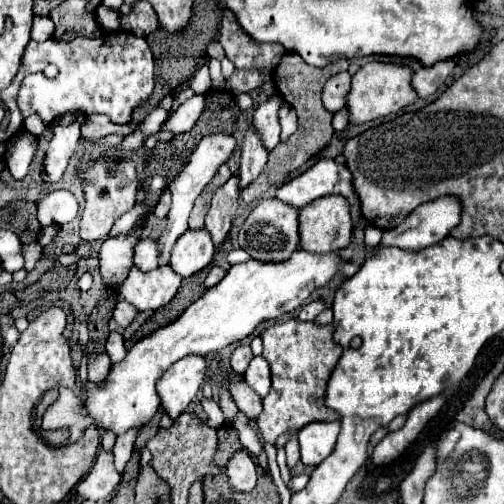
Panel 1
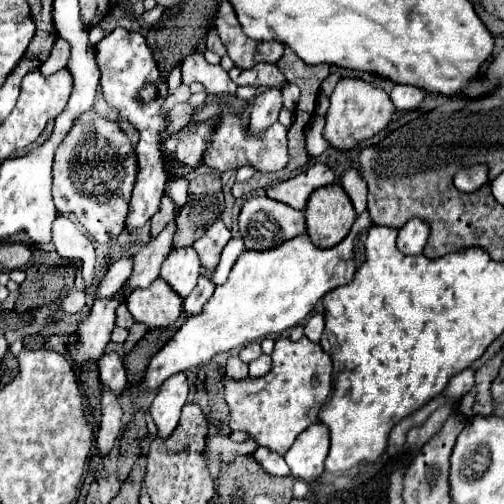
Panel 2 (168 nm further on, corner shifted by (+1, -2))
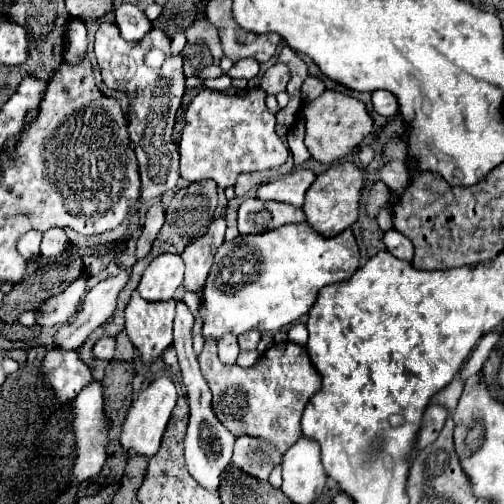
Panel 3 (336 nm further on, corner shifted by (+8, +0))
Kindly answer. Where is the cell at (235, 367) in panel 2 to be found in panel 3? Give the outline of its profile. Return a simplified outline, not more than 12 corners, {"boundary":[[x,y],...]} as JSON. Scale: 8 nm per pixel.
{"boundary":[[234,334],[218,342],[218,356],[224,364],[236,364],[238,342]]}

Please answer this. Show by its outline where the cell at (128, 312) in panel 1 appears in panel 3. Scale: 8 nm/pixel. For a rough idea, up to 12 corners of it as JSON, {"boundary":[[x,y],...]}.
{"boundary":[[100,338],[94,346],[94,356],[112,360],[116,338]]}

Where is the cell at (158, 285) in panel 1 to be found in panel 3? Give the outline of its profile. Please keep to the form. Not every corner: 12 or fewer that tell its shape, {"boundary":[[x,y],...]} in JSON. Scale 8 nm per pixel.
{"boundary":[[132,294],[126,332],[144,362],[172,344],[174,300]]}

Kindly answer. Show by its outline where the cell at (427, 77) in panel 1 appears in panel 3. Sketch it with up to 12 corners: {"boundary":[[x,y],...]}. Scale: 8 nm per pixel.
{"boundary":[[388,90],[372,94],[374,110],[382,116],[398,112],[396,96]]}

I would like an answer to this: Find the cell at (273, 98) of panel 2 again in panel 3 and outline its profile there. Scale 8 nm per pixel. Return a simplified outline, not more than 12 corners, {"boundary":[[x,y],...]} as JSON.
{"boundary":[[274,64],[260,80],[268,96],[278,96],[288,84],[288,68]]}

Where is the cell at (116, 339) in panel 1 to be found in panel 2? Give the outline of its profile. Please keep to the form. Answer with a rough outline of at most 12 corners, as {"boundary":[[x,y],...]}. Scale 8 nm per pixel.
{"boundary":[[115,352],[99,360],[99,380],[115,396],[127,386]]}

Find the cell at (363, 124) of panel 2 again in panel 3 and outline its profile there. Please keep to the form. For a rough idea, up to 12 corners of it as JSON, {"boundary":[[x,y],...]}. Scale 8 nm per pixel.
{"boundary":[[336,90],[302,108],[312,158],[332,164],[374,126],[364,102]]}

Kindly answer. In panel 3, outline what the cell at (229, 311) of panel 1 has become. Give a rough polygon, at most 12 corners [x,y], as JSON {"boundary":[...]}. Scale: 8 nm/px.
{"boundary":[[352,230],[224,242],[202,338],[278,332],[358,268]]}

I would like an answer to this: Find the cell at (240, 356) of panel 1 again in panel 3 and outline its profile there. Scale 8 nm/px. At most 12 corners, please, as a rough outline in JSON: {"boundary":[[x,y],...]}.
{"boundary":[[250,330],[238,336],[240,350],[256,350],[260,332]]}

